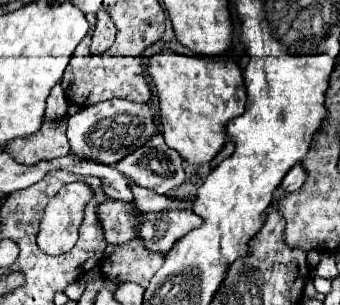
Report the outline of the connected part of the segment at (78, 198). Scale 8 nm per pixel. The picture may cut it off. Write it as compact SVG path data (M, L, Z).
M67 184L59 190L59 194L47 204L39 234L37 246L51 256L65 254L76 244L77 230L83 222L83 208L93 197L93 192L81 184Z

